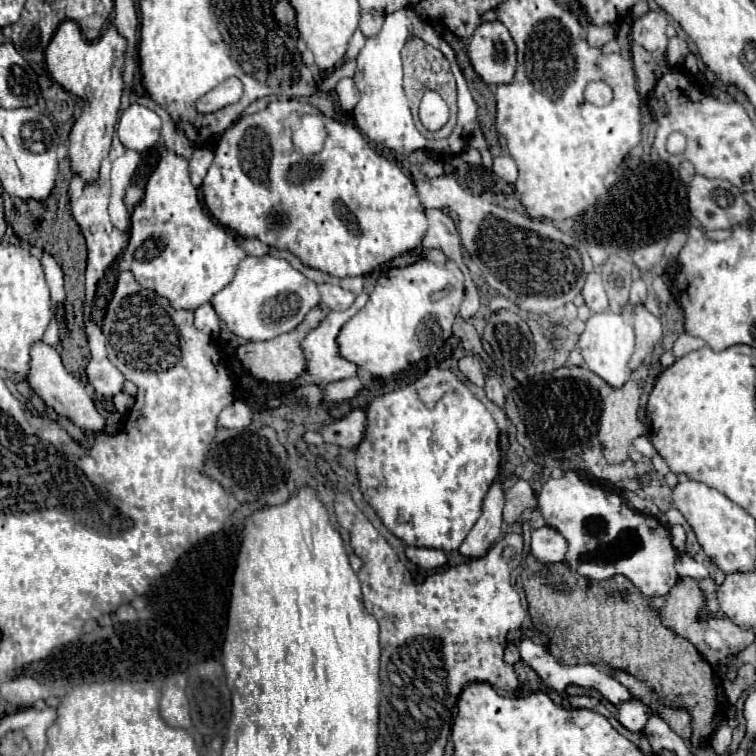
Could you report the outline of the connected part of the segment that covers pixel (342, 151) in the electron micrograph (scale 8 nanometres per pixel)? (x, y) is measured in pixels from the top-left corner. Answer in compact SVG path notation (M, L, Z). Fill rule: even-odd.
M275 101L275 103L269 103L267 109L263 109L259 113L253 113L253 115L247 115L247 117L241 117L241 121L237 121L233 127L229 127L221 135L221 139L217 143L217 149L215 149L215 159L213 159L209 171L207 171L205 179L203 179L203 185L201 185L203 187L205 205L207 205L209 213L213 215L213 219L217 223L221 223L223 227L239 233L241 237L259 239L259 241L267 243L269 247L287 249L293 255L297 255L303 263L307 263L309 267L315 267L319 271L325 271L329 275L335 275L335 277L359 277L359 275L365 275L365 273L377 269L379 265L383 265L383 263L387 263L387 261L391 261L391 259L395 259L395 257L399 257L399 255L403 255L407 251L413 251L421 243L421 239L423 239L423 235L427 231L425 211L423 211L423 207L419 203L419 197L417 197L415 187L413 187L413 181L403 173L398 164L383 159L381 155L377 155L369 147L369 143L363 139L363 135L359 133L359 129L355 125L341 123L341 121L335 121L331 117L325 117L325 125L327 125L329 135L327 135L327 141L325 141L323 151L317 153L317 155L313 155L313 157L301 155L293 147L293 143L291 143L291 127L289 127L289 123L285 123L287 117L289 117L289 111L299 111L299 107L301 105L297 101L281 101L281 103ZM275 217L283 217L285 219L283 227L275 225Z

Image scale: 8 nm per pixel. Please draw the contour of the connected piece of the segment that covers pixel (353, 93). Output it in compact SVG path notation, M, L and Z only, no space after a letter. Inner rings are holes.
M353 79L339 81L337 87L335 87L335 91L337 91L339 103L341 103L341 107L343 107L345 111L351 111L351 109L357 105L357 101L359 101L359 91L357 91Z

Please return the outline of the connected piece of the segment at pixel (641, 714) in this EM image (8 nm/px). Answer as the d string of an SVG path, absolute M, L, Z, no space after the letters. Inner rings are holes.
M629 699L619 705L617 719L631 733L643 733L651 715L653 715L653 711L649 705L645 705L643 701L637 701L637 699Z

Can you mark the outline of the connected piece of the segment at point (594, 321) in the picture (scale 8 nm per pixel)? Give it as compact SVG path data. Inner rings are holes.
M603 311L603 313L593 313L587 319L587 327L583 335L579 337L579 349L585 357L585 365L597 373L601 379L605 379L611 387L623 387L631 375L629 369L629 359L633 355L633 345L635 345L635 335L633 327L623 315L613 313L613 311Z

